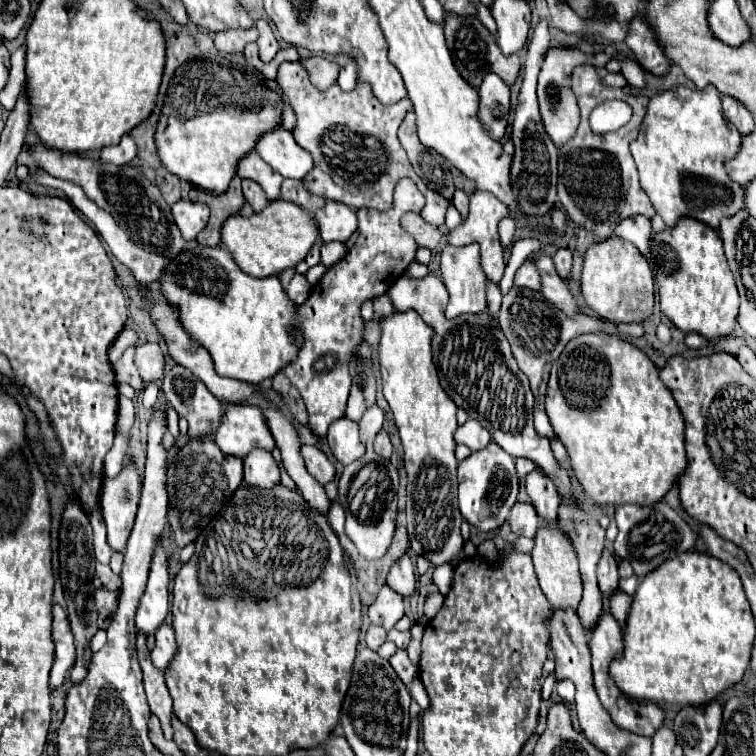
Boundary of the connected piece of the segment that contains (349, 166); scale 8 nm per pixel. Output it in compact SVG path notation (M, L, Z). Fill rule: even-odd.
M301 62L281 64L277 84L281 94L291 102L297 116L297 128L293 132L295 142L313 154L315 168L309 172L309 178L305 178L303 184L309 184L317 196L343 202L355 210L367 206L385 210L393 204L395 184L401 178L411 178L427 198L421 218L433 226L445 224L449 200L423 184L397 136L405 114L413 110L409 98L391 106L383 106L373 96L369 84L357 84L353 92L343 92L337 82L327 90L317 90Z

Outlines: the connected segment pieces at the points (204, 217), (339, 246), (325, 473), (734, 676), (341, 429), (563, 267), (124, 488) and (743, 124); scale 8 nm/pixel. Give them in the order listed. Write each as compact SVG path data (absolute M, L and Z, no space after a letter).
M179 200L173 208L173 218L185 240L195 240L195 236L205 228L209 220L209 208L205 204L195 204L189 200Z
M332 241L322 246L321 248L321 262L327 267L333 266L337 263L347 252L345 243Z
M303 446L301 448L301 456L305 460L305 466L309 470L309 474L319 482L319 484L327 484L335 478L335 464L315 446Z
M687 552L667 560L661 568L655 568L649 576L641 578L623 628L625 652L621 658L611 662L611 676L631 698L681 706L703 706L715 700L723 690L741 682L751 660L753 638L755 622L737 570L715 556Z
M349 418L335 420L329 426L327 442L331 446L333 456L341 464L351 464L353 460L357 460L365 454L365 444L359 438L359 426L355 422L351 422Z
M559 248L559 250L555 252L555 256L553 256L553 262L555 262L557 272L563 276L563 280L569 280L569 276L571 276L571 262L573 262L571 250Z
M131 454L129 462L115 478L105 478L99 492L99 510L107 524L109 546L117 552L125 550L133 528L141 490L141 474L135 468Z
M723 96L721 98L721 104L723 104L723 116L733 124L737 126L737 130L747 136L755 130L755 120L753 120L753 114L735 98L729 98L729 96Z

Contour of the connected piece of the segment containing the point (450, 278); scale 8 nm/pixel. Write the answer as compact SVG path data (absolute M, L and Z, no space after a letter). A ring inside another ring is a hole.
M447 244L441 256L441 274L449 290L449 304L445 310L447 318L457 318L463 314L481 314L487 310L487 280L481 272L481 266L477 264L477 244L469 244L465 248L453 248Z

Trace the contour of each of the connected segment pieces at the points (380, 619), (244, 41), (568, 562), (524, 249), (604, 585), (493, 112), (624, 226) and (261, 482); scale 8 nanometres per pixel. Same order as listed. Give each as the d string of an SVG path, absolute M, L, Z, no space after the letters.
M389 586L381 588L377 600L369 606L369 620L371 624L377 624L385 628L387 632L395 626L395 622L403 616L403 600L393 592Z
M257 28L251 30L225 30L215 34L215 46L227 54L243 54L249 42L257 40Z
M559 522L545 524L537 536L535 536L535 546L533 546L533 564L535 564L535 574L539 578L539 586L551 606L555 610L567 610L573 608L577 610L581 602L581 574L579 574L579 564L577 564L577 554L573 548L569 548L569 540L565 540L565 534L559 530Z
M535 238L519 240L519 242L515 242L515 244L513 244L509 264L507 264L507 270L505 270L503 280L501 280L501 294L505 294L505 292L513 286L513 276L515 276L517 268L519 268L527 258L531 258L531 256L533 256L533 252L537 254L537 252L539 252L539 248L541 248L541 244L539 244L539 240L535 240Z
M603 552L599 564L597 564L597 576L601 592L611 598L615 592L619 592L619 574L617 574L617 562L611 552Z
M485 78L479 88L479 100L479 120L491 132L493 138L501 140L509 122L509 86L501 78Z
M645 216L625 218L615 226L615 236L631 242L641 254L647 254L649 246L651 246L651 240L653 240L651 220L645 218Z
M255 448L249 456L245 456L243 464L245 464L245 484L255 488L265 488L265 490L281 484L279 466L273 460L271 452Z

